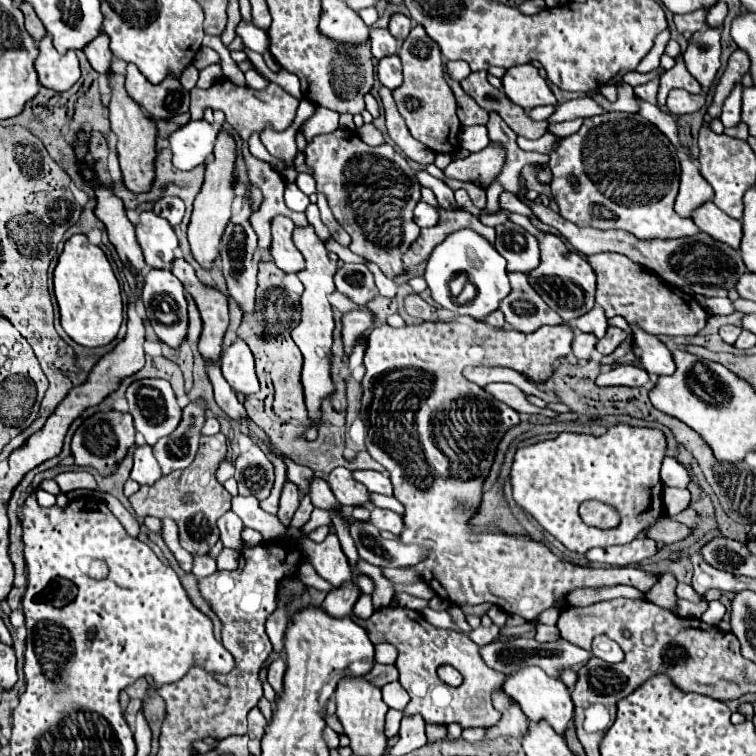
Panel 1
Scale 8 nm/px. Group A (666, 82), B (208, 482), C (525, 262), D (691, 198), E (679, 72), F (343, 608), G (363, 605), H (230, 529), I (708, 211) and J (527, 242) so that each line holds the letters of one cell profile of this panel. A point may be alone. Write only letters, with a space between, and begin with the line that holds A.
A E
B
C J
D
F
G
H
I

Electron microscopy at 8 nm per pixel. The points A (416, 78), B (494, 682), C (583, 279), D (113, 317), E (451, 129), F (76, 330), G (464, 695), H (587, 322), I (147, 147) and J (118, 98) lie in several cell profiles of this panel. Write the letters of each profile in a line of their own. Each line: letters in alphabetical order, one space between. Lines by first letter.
A E
B G
C
D F
H
I J

